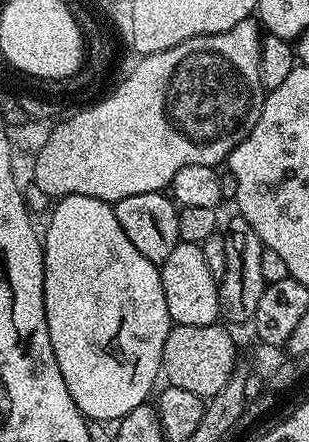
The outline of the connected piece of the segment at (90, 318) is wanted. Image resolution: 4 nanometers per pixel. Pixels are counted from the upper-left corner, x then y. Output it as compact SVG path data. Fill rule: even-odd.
M82 194L61 196L55 201L56 209L48 220L48 229L43 229L42 243L44 246L44 309L46 310L46 326L50 330L50 346L54 346L54 358L58 358L58 370L62 370L62 378L66 378L66 386L70 390L70 398L78 406L78 410L89 421L112 420L119 422L123 416L130 414L138 406L142 406L153 395L157 387L156 375L159 377L164 363L164 347L166 338L173 328L170 310L166 310L166 294L162 294L162 278L158 265L150 262L150 258L142 258L138 254L134 242L126 238L126 230L116 217L115 207L109 201L90 198Z

